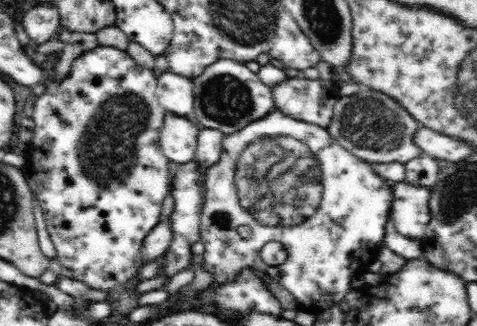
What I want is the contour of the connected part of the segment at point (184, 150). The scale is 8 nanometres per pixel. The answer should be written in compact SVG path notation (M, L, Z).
M167 112L158 141L163 155L180 164L194 161L200 132L196 126L192 118L191 121L187 121L185 117L177 117Z

